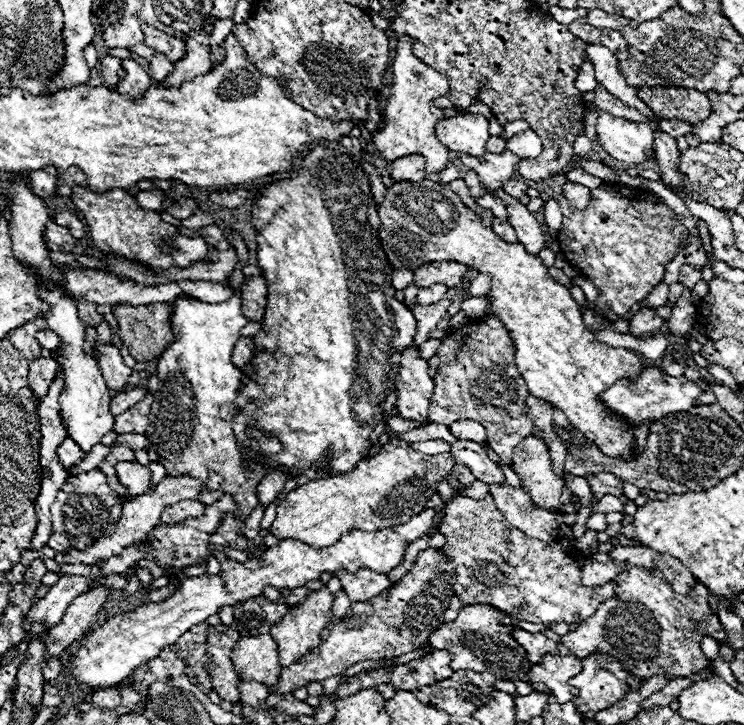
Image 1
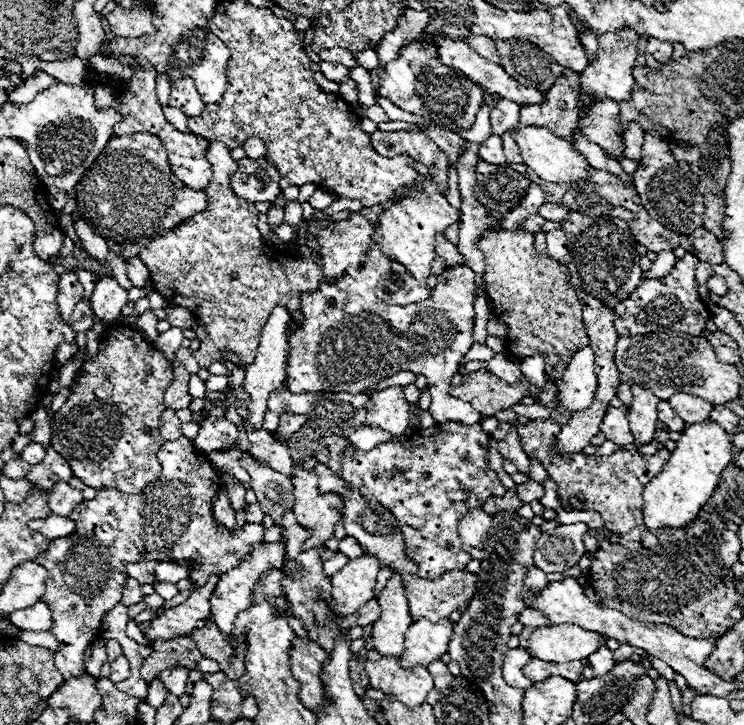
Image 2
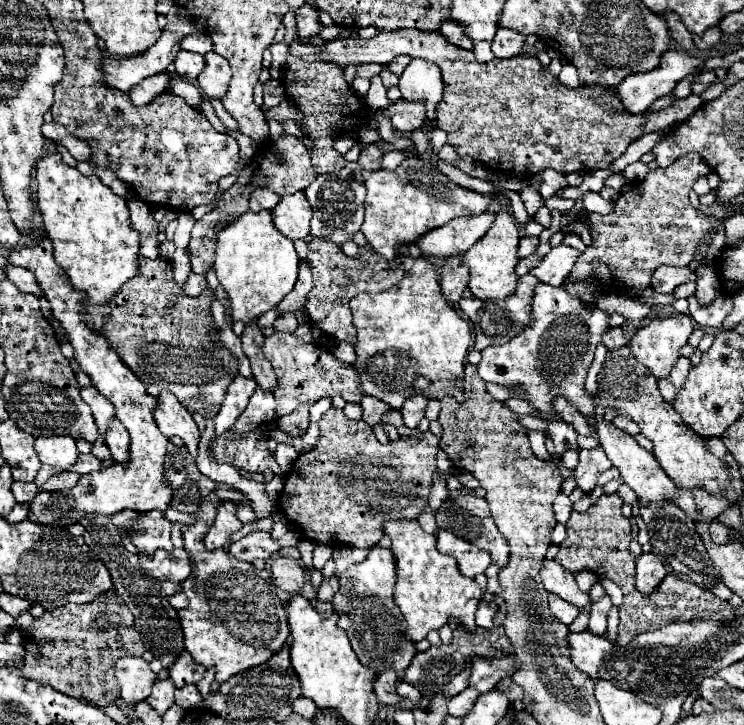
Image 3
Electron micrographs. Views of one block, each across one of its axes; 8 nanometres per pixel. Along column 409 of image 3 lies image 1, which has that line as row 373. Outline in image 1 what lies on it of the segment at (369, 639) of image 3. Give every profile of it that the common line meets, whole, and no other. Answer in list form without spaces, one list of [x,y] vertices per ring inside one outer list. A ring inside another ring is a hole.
[[[642,366],[642,372],[636,376],[636,382],[628,382],[628,378],[622,378],[620,382],[612,384],[604,394],[600,394],[600,400],[604,402],[604,406],[608,406],[610,412],[624,418],[632,428],[638,428],[642,422],[652,424],[656,418],[686,412],[694,406],[694,400],[700,394],[702,390],[684,376],[668,376],[656,366]]]

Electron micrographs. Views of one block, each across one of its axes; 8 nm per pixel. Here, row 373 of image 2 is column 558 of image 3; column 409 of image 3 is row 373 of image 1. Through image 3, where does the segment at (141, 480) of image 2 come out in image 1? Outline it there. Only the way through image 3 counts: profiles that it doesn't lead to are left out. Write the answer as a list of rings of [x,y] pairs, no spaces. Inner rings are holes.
[[[38,358],[38,360],[34,360],[30,364],[30,368],[28,368],[30,370],[30,378],[28,378],[28,382],[30,382],[32,392],[38,398],[48,394],[48,388],[50,388],[50,384],[56,378],[56,368],[58,366],[56,366],[54,358]]]

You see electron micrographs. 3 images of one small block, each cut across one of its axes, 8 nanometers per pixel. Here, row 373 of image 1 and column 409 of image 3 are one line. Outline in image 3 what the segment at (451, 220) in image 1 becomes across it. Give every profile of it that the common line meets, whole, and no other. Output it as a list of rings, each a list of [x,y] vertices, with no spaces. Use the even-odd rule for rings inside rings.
[[[390,520],[384,524],[384,534],[392,540],[392,554],[396,558],[396,590],[394,600],[400,606],[404,620],[408,622],[406,638],[420,642],[434,628],[442,628],[450,616],[462,622],[468,630],[474,630],[474,614],[482,596],[474,578],[466,578],[458,570],[454,556],[444,556],[436,548],[436,536],[426,534],[418,520]]]

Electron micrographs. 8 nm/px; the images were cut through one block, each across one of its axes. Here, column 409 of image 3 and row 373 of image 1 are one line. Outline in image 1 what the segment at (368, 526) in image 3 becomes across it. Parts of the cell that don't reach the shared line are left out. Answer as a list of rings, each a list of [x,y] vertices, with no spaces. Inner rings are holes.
[[[496,318],[482,322],[470,320],[464,328],[450,328],[438,346],[436,356],[440,358],[440,366],[434,376],[434,394],[428,408],[432,422],[450,426],[458,420],[474,420],[482,424],[492,450],[504,464],[510,464],[516,444],[534,430],[534,424],[526,410],[526,398],[530,392],[516,370],[512,338],[502,322]]]

